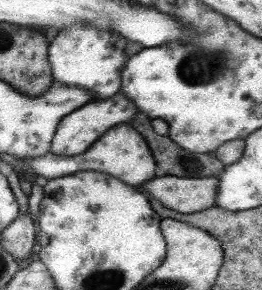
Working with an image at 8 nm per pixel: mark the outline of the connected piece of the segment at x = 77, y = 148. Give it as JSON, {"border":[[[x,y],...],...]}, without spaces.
{"border":[[[113,95],[109,99],[103,101],[95,101],[95,103],[85,103],[83,107],[71,111],[69,115],[65,115],[57,125],[57,131],[51,139],[51,146],[49,146],[49,153],[54,155],[79,155],[89,147],[93,141],[96,141],[113,125],[117,123],[127,123],[131,119],[131,115],[137,109],[131,105],[129,99],[125,99],[123,95]]]}

